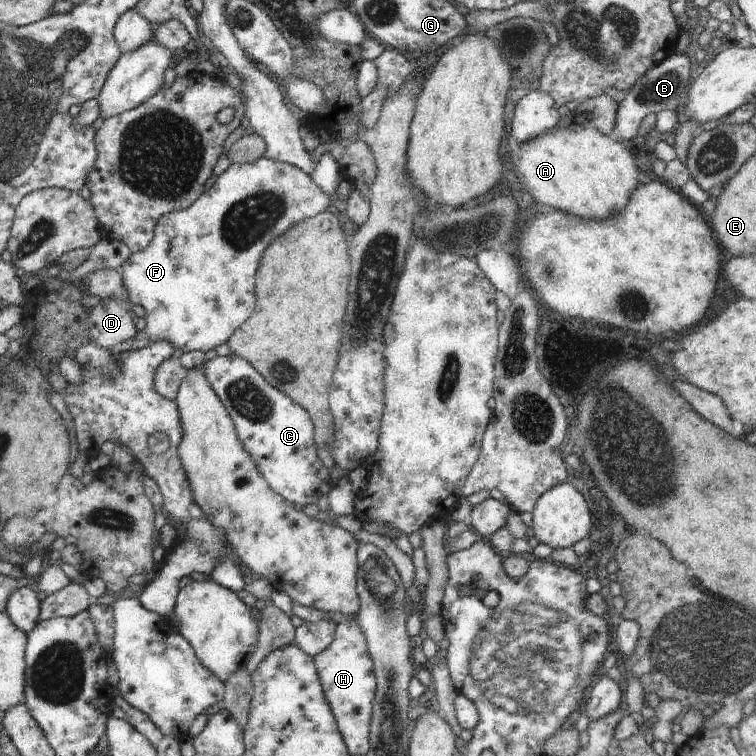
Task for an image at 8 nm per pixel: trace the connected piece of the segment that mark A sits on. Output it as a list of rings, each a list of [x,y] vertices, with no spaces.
[[[594,128],[546,130],[536,138],[520,143],[518,154],[511,154],[511,159],[534,202],[586,219],[600,221],[618,214],[639,186],[635,156],[620,142]]]

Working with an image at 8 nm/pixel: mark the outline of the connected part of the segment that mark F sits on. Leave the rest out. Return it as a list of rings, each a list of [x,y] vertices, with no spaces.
[[[260,158],[252,163],[232,163],[231,166],[221,175],[218,176],[214,186],[208,188],[205,192],[192,204],[187,207],[186,210],[175,211],[165,216],[162,216],[156,224],[154,230],[154,238],[144,250],[136,252],[136,254],[130,254],[130,258],[125,262],[121,268],[117,270],[122,276],[122,282],[128,290],[128,298],[133,304],[142,306],[146,311],[146,328],[141,332],[137,332],[135,336],[134,348],[142,349],[154,342],[165,341],[170,342],[171,346],[174,346],[175,350],[182,350],[183,353],[190,353],[193,351],[201,351],[207,353],[209,350],[216,349],[221,344],[226,344],[232,337],[232,334],[240,326],[246,323],[246,320],[254,314],[256,309],[256,290],[255,290],[255,278],[260,266],[260,258],[264,254],[264,250],[270,246],[270,242],[274,242],[280,234],[290,230],[292,226],[296,226],[298,222],[306,220],[308,218],[317,216],[318,214],[325,212],[327,209],[332,208],[331,198],[326,195],[320,187],[318,187],[313,181],[310,175],[305,174],[297,167],[291,166],[280,161],[274,161],[268,158]]]

